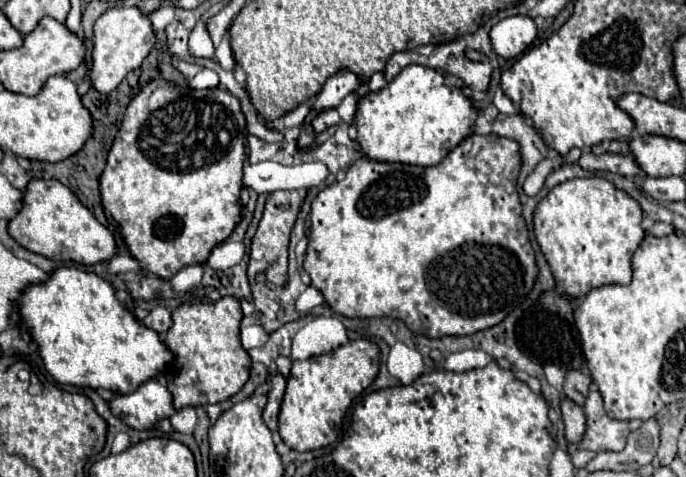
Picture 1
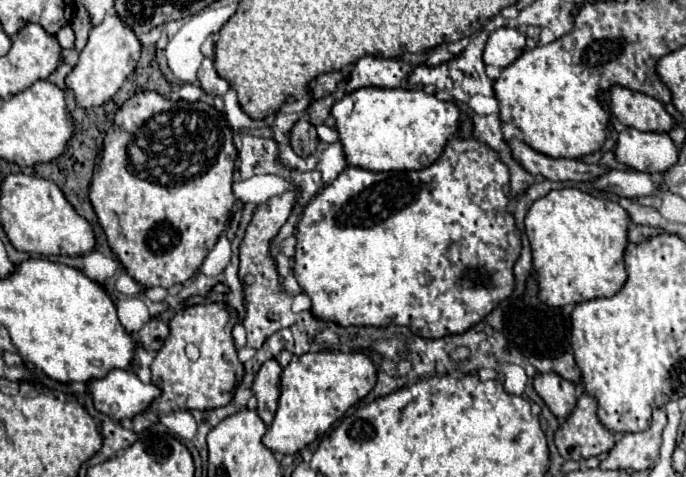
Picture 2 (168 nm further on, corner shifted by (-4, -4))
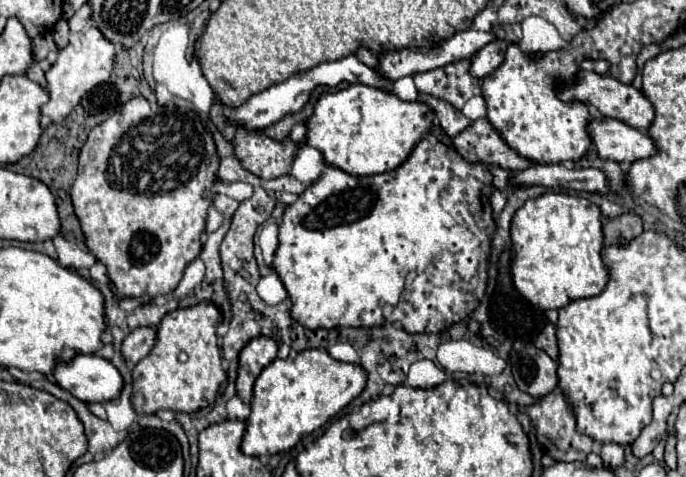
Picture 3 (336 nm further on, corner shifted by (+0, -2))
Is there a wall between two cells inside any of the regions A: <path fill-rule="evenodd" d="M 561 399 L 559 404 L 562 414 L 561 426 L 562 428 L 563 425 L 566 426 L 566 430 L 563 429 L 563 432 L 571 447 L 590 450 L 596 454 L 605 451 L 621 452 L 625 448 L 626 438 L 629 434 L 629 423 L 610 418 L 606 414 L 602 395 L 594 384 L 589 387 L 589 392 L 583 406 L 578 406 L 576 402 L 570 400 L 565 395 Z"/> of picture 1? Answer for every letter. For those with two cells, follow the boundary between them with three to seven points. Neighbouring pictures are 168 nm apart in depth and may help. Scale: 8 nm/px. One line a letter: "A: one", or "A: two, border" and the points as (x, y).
A: two, border (583, 406), (585, 428), (572, 446)

